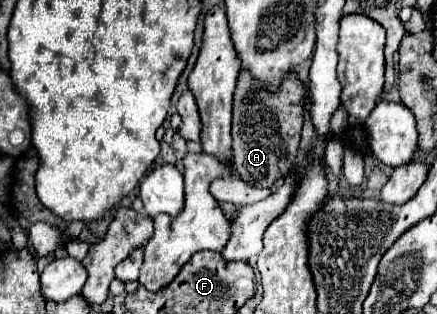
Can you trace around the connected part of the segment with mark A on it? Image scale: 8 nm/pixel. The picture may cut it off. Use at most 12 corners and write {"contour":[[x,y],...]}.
{"contour":[[240,71],[234,171],[272,187],[294,165],[306,85]]}

